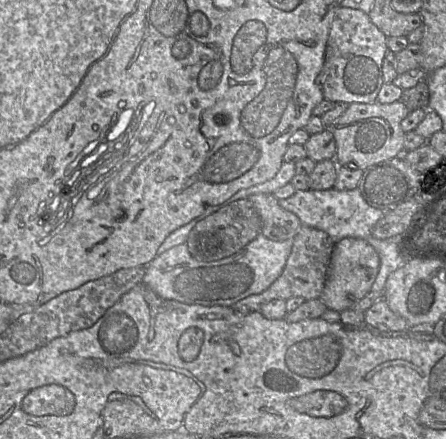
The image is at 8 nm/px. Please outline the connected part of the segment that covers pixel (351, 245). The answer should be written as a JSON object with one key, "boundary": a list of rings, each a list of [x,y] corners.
{"boundary":[[[358,238],[339,240],[334,245],[320,300],[328,309],[337,312],[353,307],[371,290],[379,272],[379,267],[379,255],[368,241]]]}

